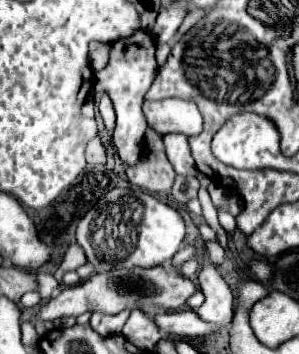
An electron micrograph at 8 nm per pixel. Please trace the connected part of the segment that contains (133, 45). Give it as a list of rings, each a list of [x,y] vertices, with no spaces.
[[[135,30],[133,36],[115,40],[111,44],[107,66],[94,74],[94,90],[96,92],[105,90],[115,106],[117,126],[113,132],[113,144],[121,156],[121,160],[129,166],[137,164],[143,158],[143,136],[147,130],[147,122],[141,112],[141,104],[143,104],[145,94],[147,94],[149,86],[153,84],[155,76],[157,76],[155,42],[153,42],[153,36],[145,30]]]

